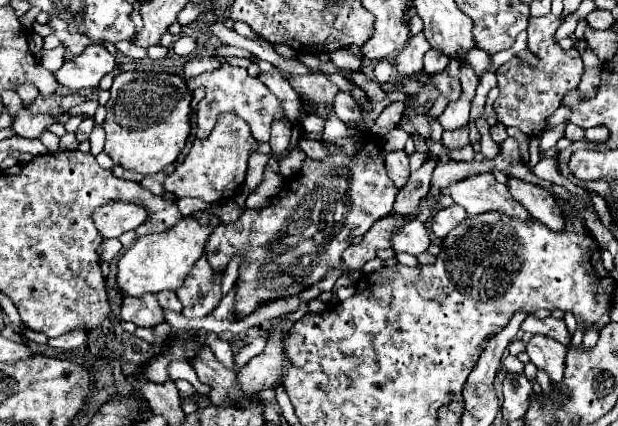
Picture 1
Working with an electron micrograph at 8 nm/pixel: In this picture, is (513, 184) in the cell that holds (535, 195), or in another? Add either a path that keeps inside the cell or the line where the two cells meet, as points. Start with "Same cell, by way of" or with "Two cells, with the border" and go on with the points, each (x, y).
Same cell, by way of (535, 192)

